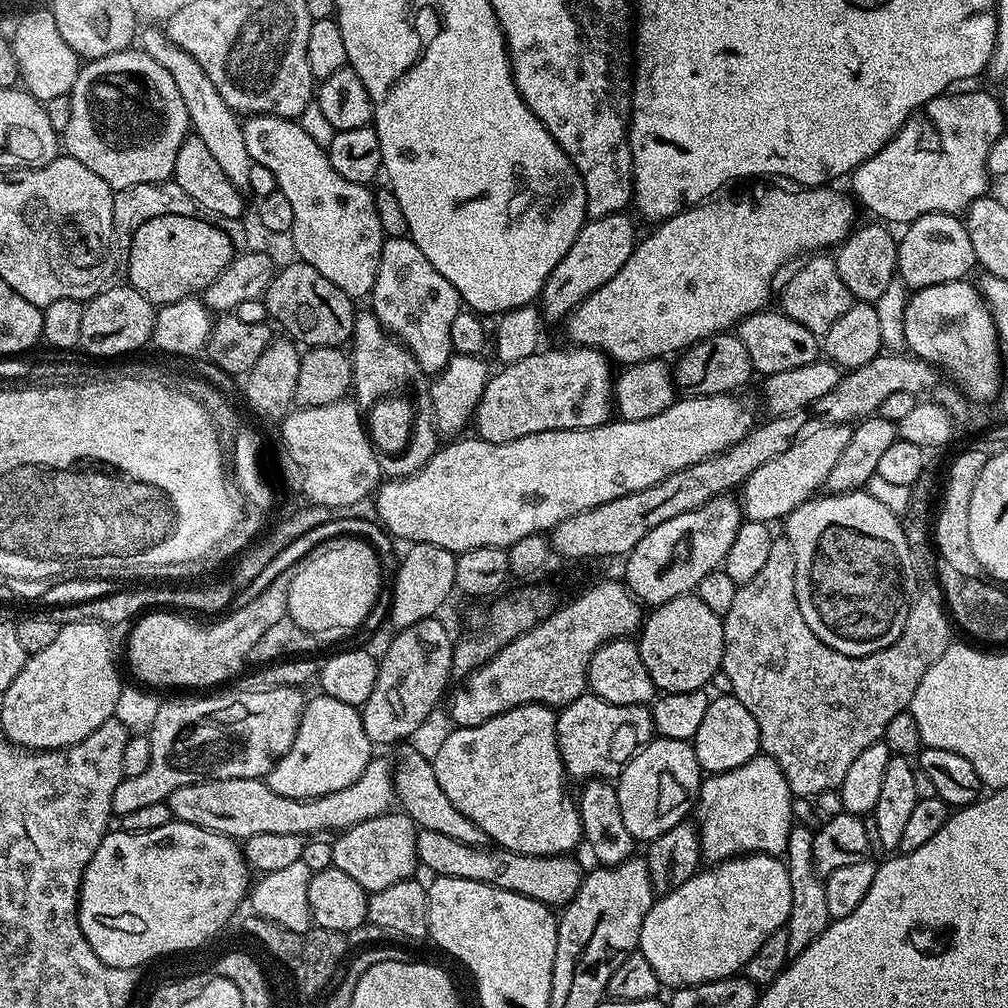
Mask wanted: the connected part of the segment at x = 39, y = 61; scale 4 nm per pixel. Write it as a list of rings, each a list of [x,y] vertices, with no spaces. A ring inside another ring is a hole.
[[[33,7],[20,16],[16,29],[10,32],[14,58],[18,58],[18,70],[23,87],[33,98],[46,102],[50,98],[58,98],[71,93],[76,75],[80,73],[82,61],[66,41],[58,34],[58,22],[54,22],[54,14],[47,7]]]

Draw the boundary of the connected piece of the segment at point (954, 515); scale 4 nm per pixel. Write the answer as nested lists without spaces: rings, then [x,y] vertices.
[[[968,448],[953,458],[948,468],[944,501],[940,504],[940,513],[934,516],[934,547],[939,559],[967,576],[980,576],[982,572],[978,558],[974,558],[974,550],[970,550],[970,498],[974,494],[978,474],[986,466],[989,457],[989,453],[981,448]]]

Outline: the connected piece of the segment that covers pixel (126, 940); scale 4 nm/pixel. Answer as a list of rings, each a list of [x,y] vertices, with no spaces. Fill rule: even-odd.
[[[174,819],[166,826],[158,826],[158,830],[112,830],[94,850],[94,858],[90,858],[80,883],[80,929],[105,968],[136,970],[139,964],[148,964],[171,952],[188,952],[218,935],[236,907],[243,900],[245,903],[250,892],[248,876],[250,869],[241,845],[230,836]]]

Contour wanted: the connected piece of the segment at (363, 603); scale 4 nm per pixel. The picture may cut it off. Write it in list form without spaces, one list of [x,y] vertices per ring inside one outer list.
[[[355,534],[347,535],[337,540],[322,541],[317,548],[309,550],[308,557],[301,564],[295,565],[296,573],[290,582],[288,595],[287,619],[302,626],[302,630],[359,629],[382,594],[380,560],[376,557],[376,549]]]

